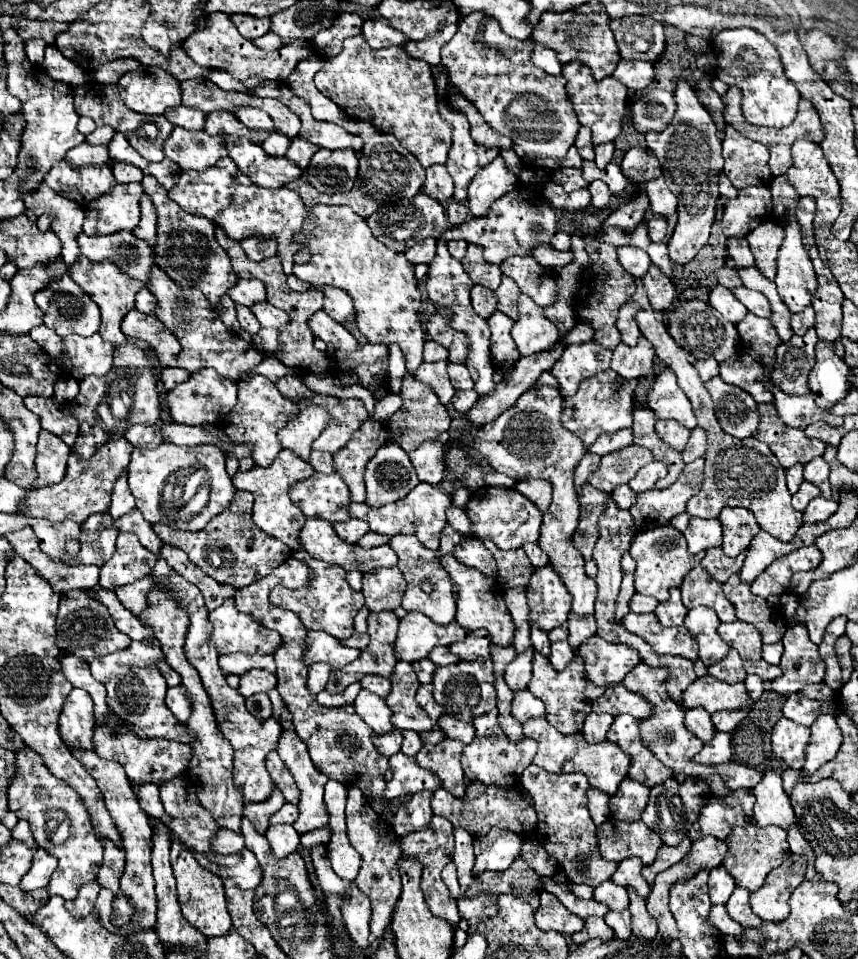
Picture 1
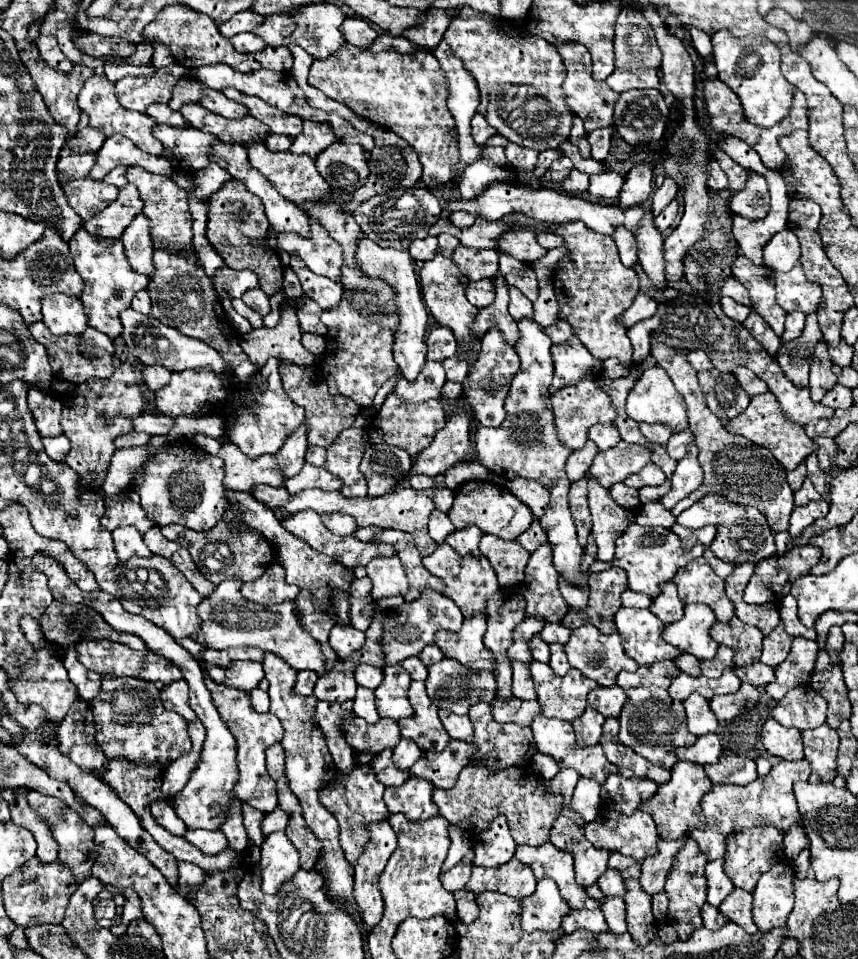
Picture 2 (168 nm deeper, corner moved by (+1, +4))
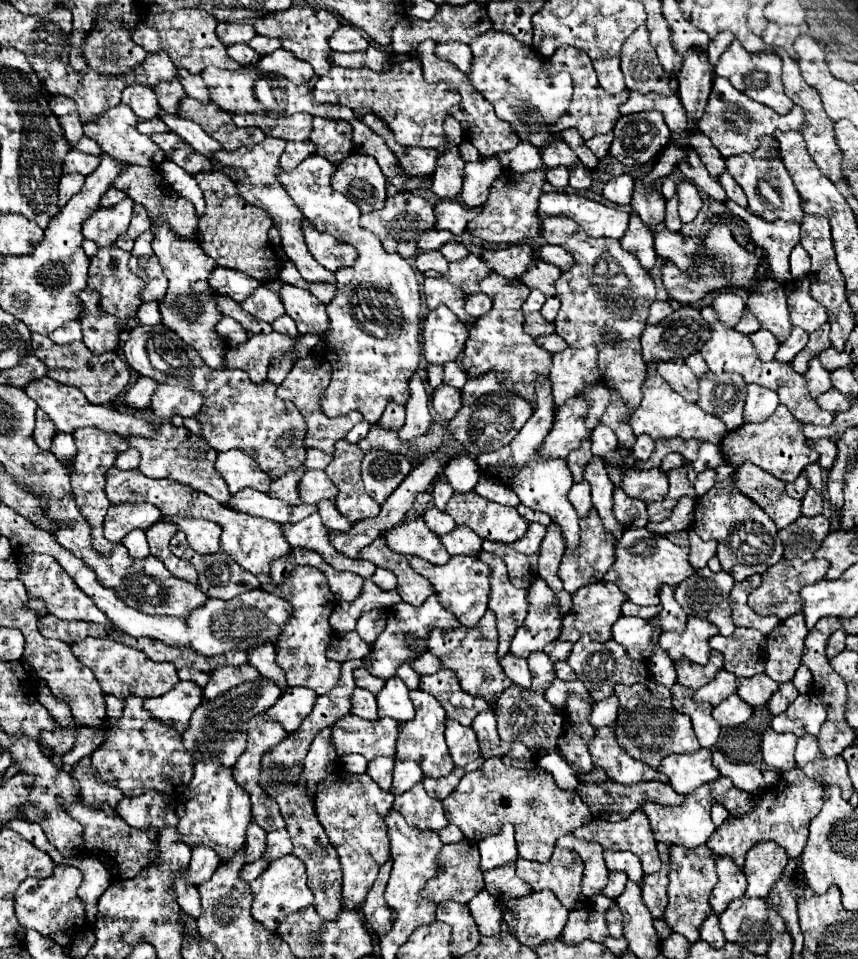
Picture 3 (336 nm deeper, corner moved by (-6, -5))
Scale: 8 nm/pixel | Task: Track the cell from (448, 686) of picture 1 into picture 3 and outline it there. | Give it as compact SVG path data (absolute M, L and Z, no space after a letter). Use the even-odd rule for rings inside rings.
M442 668L440 672L436 672L432 676L422 676L420 688L426 690L428 694L432 694L442 704L448 718L452 718L464 726L470 726L472 720L476 718L476 714L494 710L494 704L488 702L486 698L462 692L456 674L448 668Z

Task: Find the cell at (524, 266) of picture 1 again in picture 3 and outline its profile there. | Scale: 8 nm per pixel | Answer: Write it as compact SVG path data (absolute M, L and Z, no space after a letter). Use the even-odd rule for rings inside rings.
M532 290L530 296L526 298L522 310L524 310L524 314L528 314L528 312L534 312L534 310L540 310L542 304L544 304L544 294L540 290Z

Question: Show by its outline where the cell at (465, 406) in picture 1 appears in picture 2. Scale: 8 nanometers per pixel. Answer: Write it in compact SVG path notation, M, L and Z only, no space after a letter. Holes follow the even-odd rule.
M447 381L445 387L441 389L441 395L445 399L457 399L457 397L461 397L461 393L463 393L463 385L461 383L453 383L453 381Z

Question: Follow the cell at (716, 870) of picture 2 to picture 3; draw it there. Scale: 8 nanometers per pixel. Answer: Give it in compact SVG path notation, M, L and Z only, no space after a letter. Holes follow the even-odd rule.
M718 858L716 868L718 868L718 884L712 890L710 906L716 914L722 914L732 900L744 896L746 876L730 858Z

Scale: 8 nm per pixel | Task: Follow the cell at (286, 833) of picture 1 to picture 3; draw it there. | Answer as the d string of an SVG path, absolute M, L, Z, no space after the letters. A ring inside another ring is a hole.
M286 854L270 862L270 866L252 882L252 892L254 892L254 902L252 902L252 916L264 924L270 932L276 930L278 920L282 920L288 912L302 910L314 902L314 894L306 886L306 868L304 862L294 856Z

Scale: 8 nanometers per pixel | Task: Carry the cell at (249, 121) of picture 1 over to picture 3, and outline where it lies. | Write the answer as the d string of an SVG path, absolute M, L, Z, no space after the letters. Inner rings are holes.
M178 68L178 72L180 72L180 84L184 86L184 90L186 90L186 94L190 98L196 98L202 104L210 104L212 102L212 98L208 94L208 88L206 88L202 76L194 76L194 74L190 74L184 68Z

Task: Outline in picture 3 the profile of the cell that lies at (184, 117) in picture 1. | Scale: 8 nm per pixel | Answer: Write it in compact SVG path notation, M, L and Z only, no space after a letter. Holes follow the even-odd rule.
M154 116L154 118L150 118L150 120L138 122L138 130L140 130L142 134L146 134L146 136L152 136L152 134L156 134L156 132L170 132L170 128L162 122L160 116Z

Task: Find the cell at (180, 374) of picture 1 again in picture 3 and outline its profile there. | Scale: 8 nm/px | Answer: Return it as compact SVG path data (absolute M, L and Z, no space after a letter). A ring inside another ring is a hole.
M140 376L138 382L130 388L130 392L126 394L126 404L132 408L148 408L152 402L152 396L158 388L158 382L154 378L148 376Z

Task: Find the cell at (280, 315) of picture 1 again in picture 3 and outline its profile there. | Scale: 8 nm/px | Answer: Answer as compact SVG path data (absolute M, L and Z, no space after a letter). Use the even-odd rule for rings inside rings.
M272 280L272 284L262 284L254 294L244 300L242 308L264 322L274 322L278 316L284 314L284 306L280 300L280 288L284 284L280 280Z

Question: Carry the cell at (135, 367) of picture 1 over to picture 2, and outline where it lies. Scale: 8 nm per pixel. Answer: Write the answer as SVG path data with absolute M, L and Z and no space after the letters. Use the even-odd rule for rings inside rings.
M121 363L111 379L89 379L83 385L77 385L71 395L63 401L61 427L71 441L71 451L65 457L65 463L79 473L83 479L91 477L89 487L97 493L101 491L103 479L107 475L109 459L115 453L113 439L133 431L131 419L141 415L143 397L141 397L141 373L135 371L129 363Z

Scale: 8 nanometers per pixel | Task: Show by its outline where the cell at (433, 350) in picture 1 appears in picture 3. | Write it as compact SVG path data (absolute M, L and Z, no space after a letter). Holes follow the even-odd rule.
M440 306L432 312L428 312L424 320L424 358L430 364L448 364L454 362L462 350L464 342L468 338L466 324L460 324L454 312Z

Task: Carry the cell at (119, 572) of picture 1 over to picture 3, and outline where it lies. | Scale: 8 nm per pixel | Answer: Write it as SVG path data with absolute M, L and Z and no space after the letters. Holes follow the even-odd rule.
M132 530L130 534L126 534L122 544L128 548L130 558L146 558L146 556L150 556L146 534L140 532L140 530Z

